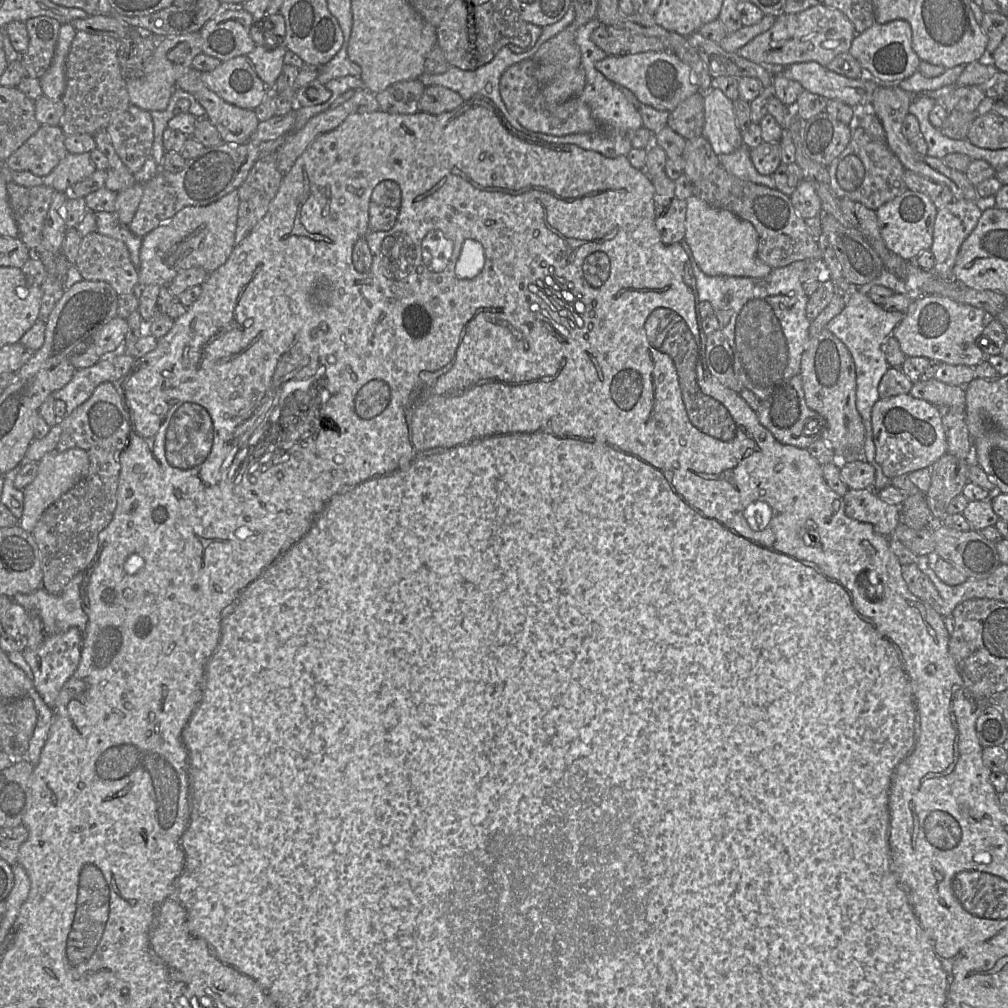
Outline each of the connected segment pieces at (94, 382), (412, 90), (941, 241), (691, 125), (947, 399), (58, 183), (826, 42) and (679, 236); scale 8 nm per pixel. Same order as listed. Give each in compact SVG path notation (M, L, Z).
M112 356L102 357L93 366L76 369L71 380L52 395L55 400L65 402L68 415L87 401L101 383L115 381Z
M418 79L395 82L375 94L379 110L399 114L416 113L425 87Z
M954 200L938 209L930 250L935 259L934 271L943 279L953 279L953 268L960 247L977 226L982 212L975 202L964 200Z
M692 94L669 113L667 125L686 140L702 136L705 123L704 94Z
M935 378L913 384L909 394L914 398L928 401L936 407L945 406L960 413L965 413L966 410L965 387L946 384Z
M90 153L67 154L58 165L43 178L43 185L56 192L69 193L71 187L90 177L96 170Z
M823 3L798 13L781 13L770 29L753 38L737 53L756 64L767 66L774 76L794 63L814 61L827 67L838 54L849 51L856 34L852 22L840 10Z
M674 198L667 212L656 217L655 225L663 243L669 245L684 240L686 229L686 199Z

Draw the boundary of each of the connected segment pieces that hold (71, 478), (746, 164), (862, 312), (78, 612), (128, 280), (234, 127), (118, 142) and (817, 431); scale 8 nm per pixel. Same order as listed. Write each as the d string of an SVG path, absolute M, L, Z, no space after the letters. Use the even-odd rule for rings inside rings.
M71 448L64 452L53 451L44 455L38 462L36 477L22 489L24 509L18 525L25 531L32 533L43 512L88 473L89 465L88 454L80 448Z
M743 144L732 153L718 155L719 165L727 172L743 180L776 188L772 175L762 175L756 170L750 157L750 150Z
M884 269L881 275L862 286L850 286L850 294L846 297L846 305L844 309L829 321L827 329L834 334L849 350L856 371L856 408L862 418L865 427L864 452L865 460L875 469L875 482L873 491L879 491L892 484L892 479L886 477L880 465L875 460L875 444L873 441L871 411L872 407L877 402L879 397L879 383L890 368L884 353L882 352L882 344L892 336L895 327L904 318L902 312L889 312L882 308L881 305L875 304L868 296L868 291L873 285L880 285L891 289L894 294L908 294L909 290L906 284L893 273Z
M80 572L58 595L40 587L29 594L17 593L12 601L23 606L28 613L40 616L45 636L65 632L71 627L84 634L88 617L81 606L80 585L83 580L84 572Z
M91 232L82 237L76 262L74 264L83 279L88 281L104 281L110 284L117 294L138 293L139 276L133 266L127 246L121 240Z
M189 68L176 81L176 87L190 93L205 109L223 143L243 144L255 132L259 121L254 111L225 102L203 83L201 71Z
M130 103L105 130L124 165L132 174L138 172L152 151L154 126L150 112Z
M800 373L781 384L770 397L761 401L756 412L760 423L782 444L808 448L813 442L822 439L825 420L807 406Z

